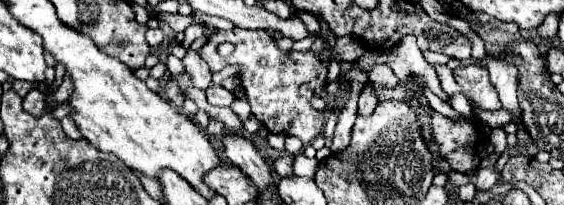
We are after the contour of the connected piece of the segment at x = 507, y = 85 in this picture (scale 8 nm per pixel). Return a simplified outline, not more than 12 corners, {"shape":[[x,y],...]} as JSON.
{"shape":[[451,60],[447,66],[487,64],[491,84],[503,108],[513,112],[511,122],[519,124],[517,102],[519,76],[507,62]]}

